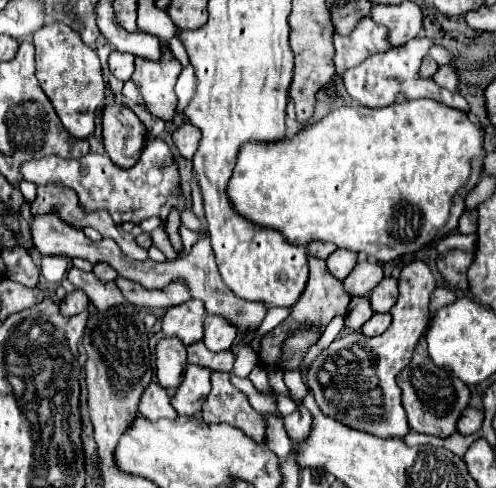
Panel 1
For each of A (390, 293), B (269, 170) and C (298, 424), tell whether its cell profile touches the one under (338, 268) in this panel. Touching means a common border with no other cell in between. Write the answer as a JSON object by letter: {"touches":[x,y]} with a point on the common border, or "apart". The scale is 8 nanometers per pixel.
{"A":"apart","B":{"touches":[348,249]},"C":"apart"}

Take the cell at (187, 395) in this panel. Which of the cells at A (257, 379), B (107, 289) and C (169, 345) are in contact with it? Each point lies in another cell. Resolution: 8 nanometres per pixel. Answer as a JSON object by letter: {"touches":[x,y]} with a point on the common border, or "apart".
{"A":"apart","B":"apart","C":{"touches":[182,377]}}

